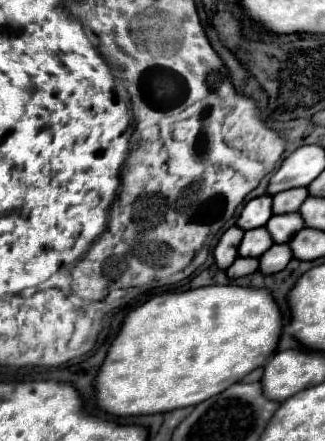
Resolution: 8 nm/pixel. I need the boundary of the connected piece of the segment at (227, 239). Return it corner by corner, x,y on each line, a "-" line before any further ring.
232,226
222,234
218,246
214,248
214,260
220,270
226,270
238,258
238,246
240,246
242,234
244,230
240,230
238,226

